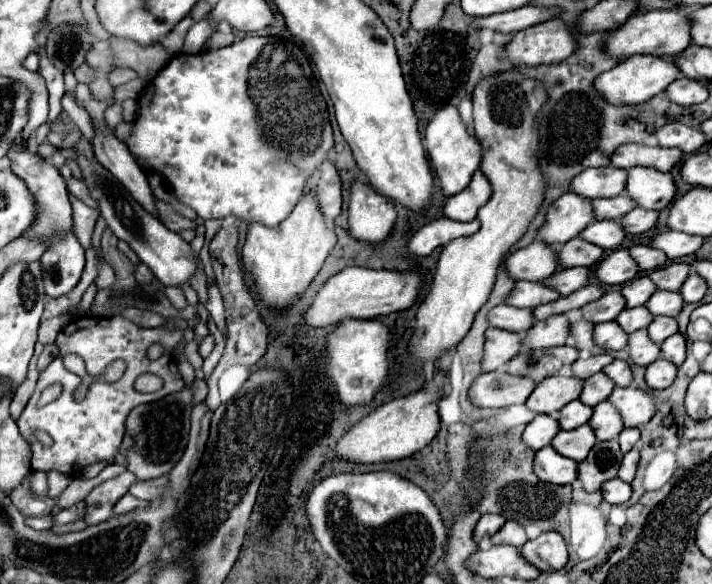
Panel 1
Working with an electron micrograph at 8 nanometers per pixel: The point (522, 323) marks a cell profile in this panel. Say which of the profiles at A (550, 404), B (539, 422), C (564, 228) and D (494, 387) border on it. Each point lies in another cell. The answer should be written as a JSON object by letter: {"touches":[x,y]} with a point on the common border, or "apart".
{"A":"apart","B":"apart","C":"apart","D":"apart"}

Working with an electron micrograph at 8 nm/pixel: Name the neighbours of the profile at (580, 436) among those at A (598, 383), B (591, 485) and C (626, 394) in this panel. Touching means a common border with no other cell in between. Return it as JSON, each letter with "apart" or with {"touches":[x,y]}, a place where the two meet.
{"A":"apart","B":{"touches":[588,453]},"C":"apart"}

